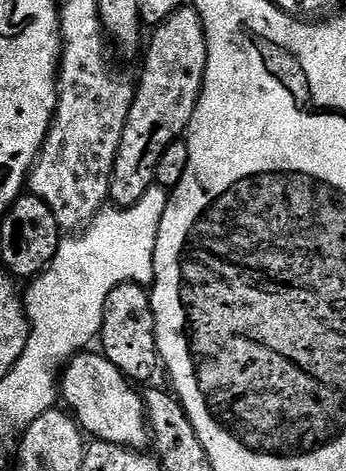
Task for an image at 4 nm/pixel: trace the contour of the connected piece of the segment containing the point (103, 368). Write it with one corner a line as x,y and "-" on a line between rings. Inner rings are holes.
82,351
65,362
60,374
60,397
65,408
94,441
122,445
142,451
151,444
150,426
146,424
146,405
126,376
101,352

